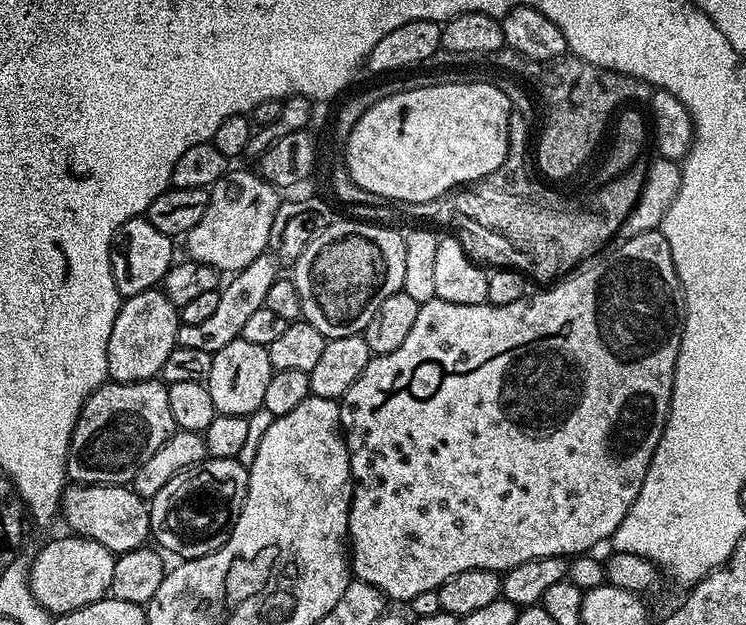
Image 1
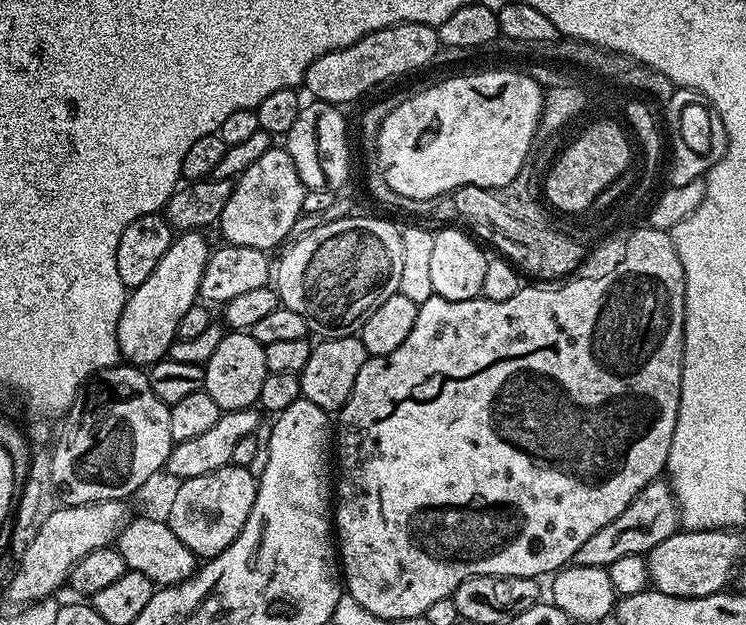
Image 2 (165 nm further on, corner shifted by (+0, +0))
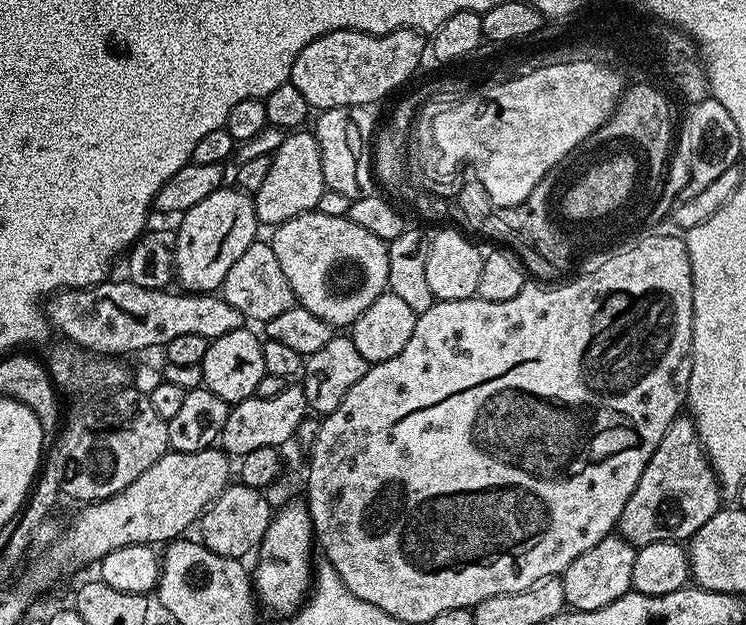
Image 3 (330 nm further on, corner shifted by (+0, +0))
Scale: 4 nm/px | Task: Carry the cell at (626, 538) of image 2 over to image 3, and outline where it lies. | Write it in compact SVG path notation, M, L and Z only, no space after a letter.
M681 414L674 422L670 422L668 432L662 442L658 442L658 450L654 450L650 462L646 462L646 470L642 470L642 478L638 478L638 486L634 486L634 494L630 494L630 502L626 502L626 510L622 510L620 515L618 534L635 548L667 540L687 542L720 511L720 496L722 497L722 489L716 481L716 472L712 468L711 460L704 454L700 436L696 433L696 421L691 415Z

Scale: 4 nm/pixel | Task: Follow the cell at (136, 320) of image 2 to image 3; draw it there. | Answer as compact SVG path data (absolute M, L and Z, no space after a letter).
M221 186L214 190L214 194L202 198L198 206L190 206L190 210L183 213L179 220L180 229L174 232L174 280L188 294L215 293L223 285L230 266L234 266L234 262L238 262L238 258L242 258L249 246L258 240L255 199L235 186Z

